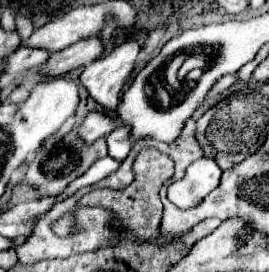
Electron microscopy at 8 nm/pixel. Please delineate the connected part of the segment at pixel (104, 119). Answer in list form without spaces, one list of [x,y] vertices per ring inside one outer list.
[[[89,112],[87,118],[83,120],[83,124],[79,126],[77,134],[79,134],[79,140],[91,144],[97,138],[103,138],[105,134],[109,134],[113,128],[115,128],[115,120],[113,118],[109,118],[103,112]]]

